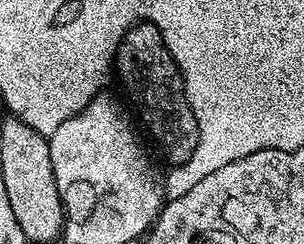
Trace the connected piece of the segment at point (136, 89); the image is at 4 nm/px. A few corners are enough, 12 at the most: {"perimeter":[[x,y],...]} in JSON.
{"perimeter":[[155,26],[117,44],[115,73],[154,143],[185,165],[199,127]]}

